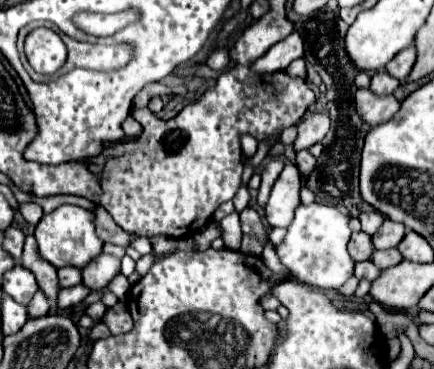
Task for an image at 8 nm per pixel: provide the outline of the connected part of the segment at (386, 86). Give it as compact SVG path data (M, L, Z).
M386 71L374 73L374 75L372 75L372 81L370 81L370 89L372 89L374 93L380 93L380 95L384 95L384 93L394 93L394 89L396 89L398 85L400 85L400 81L394 79L394 77L390 77Z

